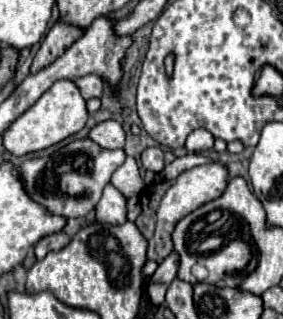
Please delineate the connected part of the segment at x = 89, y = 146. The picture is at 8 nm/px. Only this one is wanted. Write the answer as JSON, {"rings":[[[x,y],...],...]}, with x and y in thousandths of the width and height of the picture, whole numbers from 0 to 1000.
{"rings":[[[269,436],[233,461],[219,461],[212,473],[198,473],[184,492],[85,505],[64,524],[64,536],[85,574],[85,599],[113,630],[163,649],[177,674],[254,687],[297,680],[339,649],[367,580],[389,567],[389,549],[410,536],[410,524],[438,511],[438,498],[445,486],[431,467],[360,473],[360,461],[346,461],[318,436]]]}

